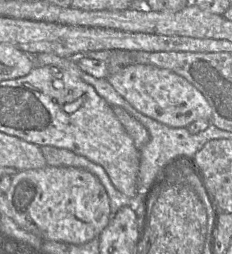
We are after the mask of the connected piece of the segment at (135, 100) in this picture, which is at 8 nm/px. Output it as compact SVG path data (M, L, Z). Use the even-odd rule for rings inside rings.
M133 64L112 72L106 79L137 111L169 127L187 128L198 119L212 119L211 107L204 95L185 78L168 69Z

